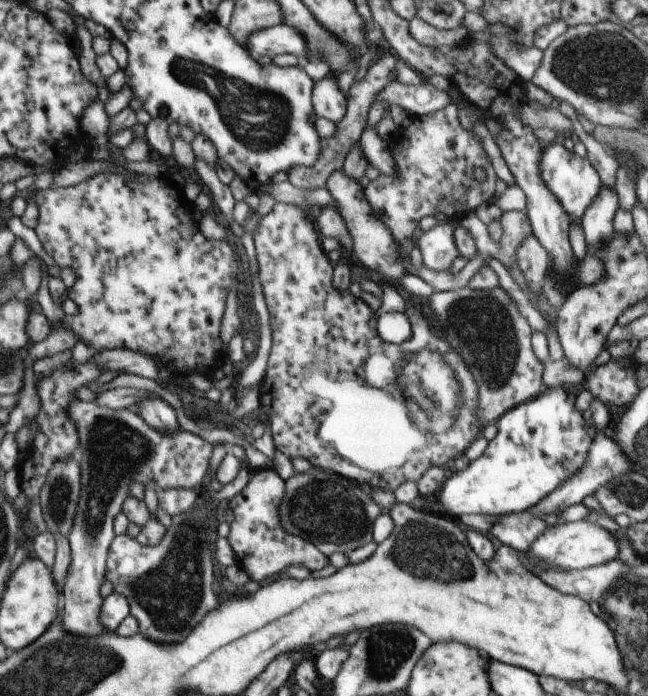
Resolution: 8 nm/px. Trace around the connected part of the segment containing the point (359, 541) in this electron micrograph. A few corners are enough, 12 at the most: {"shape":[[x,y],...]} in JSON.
{"shape":[[313,466],[285,484],[282,528],[326,558],[374,541],[382,508]]}

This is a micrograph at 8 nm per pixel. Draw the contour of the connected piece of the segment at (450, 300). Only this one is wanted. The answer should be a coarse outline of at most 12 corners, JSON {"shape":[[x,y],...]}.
{"shape":[[508,292],[428,299],[431,334],[480,386],[486,425],[540,396],[534,330]]}

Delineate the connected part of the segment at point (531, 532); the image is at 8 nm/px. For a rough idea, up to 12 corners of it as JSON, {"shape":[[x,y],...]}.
{"shape":[[528,511],[503,515],[488,535],[519,552],[550,528]]}

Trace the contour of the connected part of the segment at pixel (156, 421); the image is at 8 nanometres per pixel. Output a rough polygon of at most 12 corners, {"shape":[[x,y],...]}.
{"shape":[[148,398],[140,414],[164,434],[182,430],[174,406]]}

